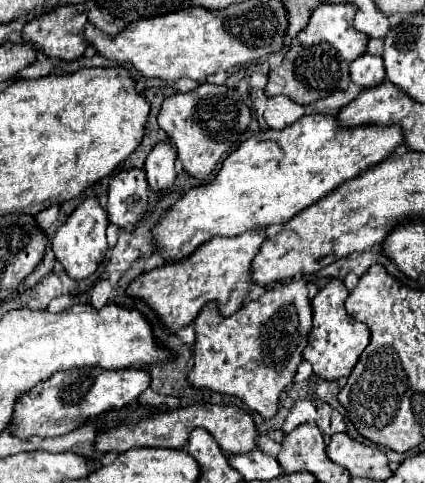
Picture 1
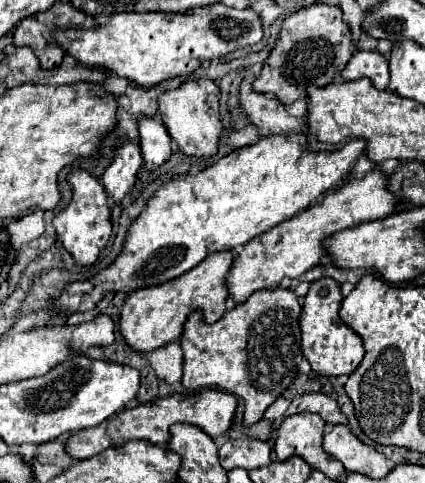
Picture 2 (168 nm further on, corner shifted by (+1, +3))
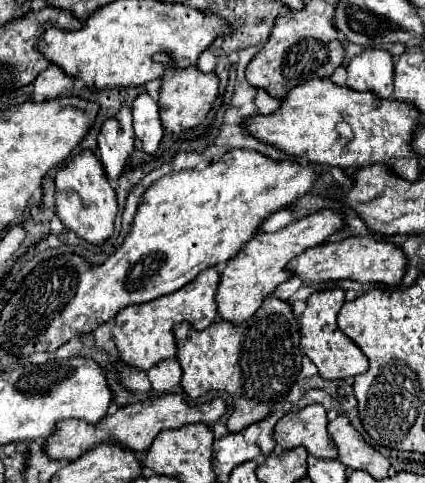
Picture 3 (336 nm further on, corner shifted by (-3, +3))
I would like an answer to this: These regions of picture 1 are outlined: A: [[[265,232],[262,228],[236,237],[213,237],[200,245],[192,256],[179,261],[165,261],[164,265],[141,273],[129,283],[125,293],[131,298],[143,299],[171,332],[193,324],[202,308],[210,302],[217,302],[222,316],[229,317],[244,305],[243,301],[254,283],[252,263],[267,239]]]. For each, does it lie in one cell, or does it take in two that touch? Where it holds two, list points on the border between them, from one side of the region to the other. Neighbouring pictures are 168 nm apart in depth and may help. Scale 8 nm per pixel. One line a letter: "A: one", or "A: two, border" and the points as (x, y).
A: one

